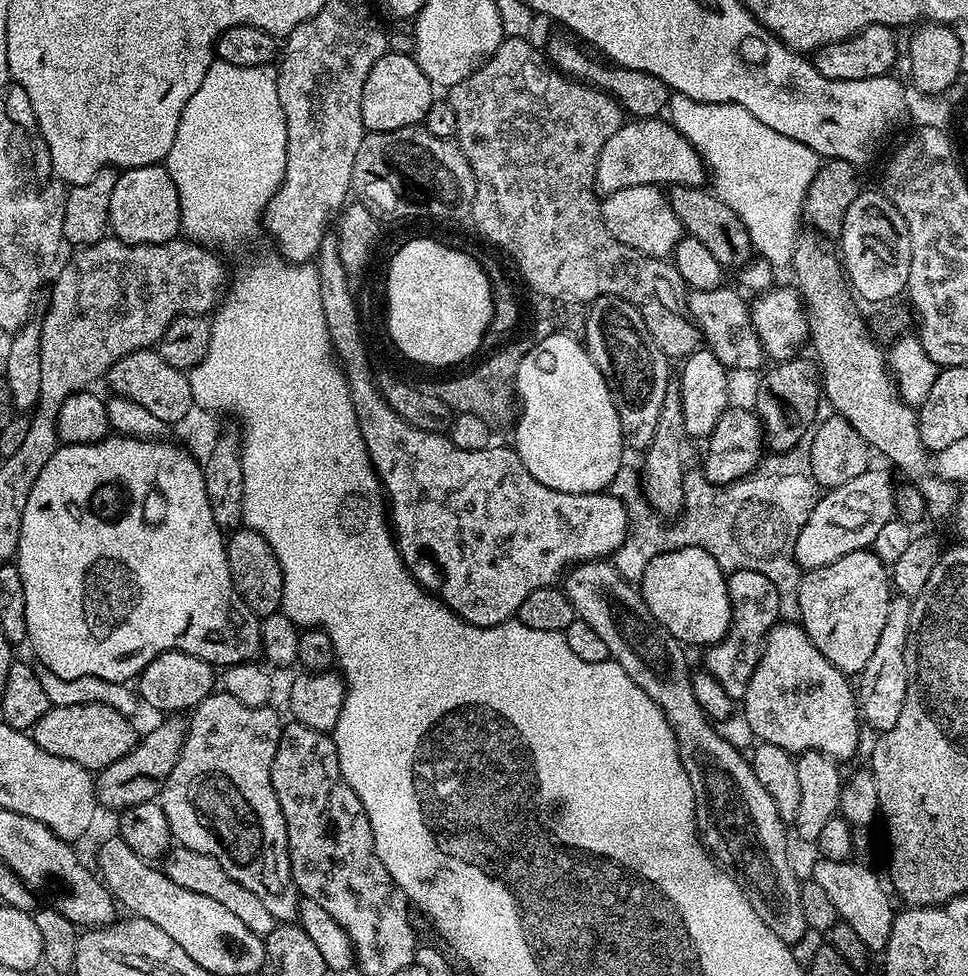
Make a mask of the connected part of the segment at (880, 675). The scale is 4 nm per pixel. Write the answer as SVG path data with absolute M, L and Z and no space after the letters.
M893 595L892 605L886 614L886 622L882 626L882 634L874 646L874 654L870 654L870 662L858 674L858 707L865 725L876 728L877 733L889 732L898 722L898 714L902 714L902 702L906 702L906 634L908 633L909 597Z

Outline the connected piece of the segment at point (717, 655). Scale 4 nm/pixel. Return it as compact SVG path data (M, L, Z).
M738 570L726 576L728 593L732 603L732 625L728 633L711 645L704 656L703 667L711 676L722 682L722 690L730 694L733 702L743 701L746 686L750 686L750 678L760 661L760 653L764 650L764 639L768 632L781 619L778 586L766 578L766 574L758 574L758 570Z

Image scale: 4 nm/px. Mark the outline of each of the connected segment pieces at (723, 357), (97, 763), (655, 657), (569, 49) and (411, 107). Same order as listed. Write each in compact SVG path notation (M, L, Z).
M721 286L714 290L691 290L686 296L686 311L700 330L703 343L722 362L725 368L740 372L763 369L766 364L764 347L752 325L749 301L739 296L735 287Z
M75 704L74 706L49 707L48 712L30 730L32 741L46 754L54 754L58 758L70 758L70 762L78 762L78 766L89 770L99 770L110 766L110 762L118 762L130 750L135 748L138 739L136 728L129 717L118 714L105 704Z
M588 560L584 564L577 564L568 569L562 580L564 593L570 598L577 617L590 626L590 630L598 633L598 638L606 642L606 650L609 657L616 661L622 670L662 710L662 714L672 725L672 732L676 735L680 750L680 761L686 770L686 776L690 778L690 786L694 790L696 798L696 826L701 843L707 849L708 855L716 861L726 875L732 879L746 894L750 906L754 906L754 914L770 926L782 942L789 946L803 938L804 932L809 931L806 918L802 918L802 902L800 901L801 881L796 880L796 872L788 861L788 832L786 822L778 814L778 806L774 806L774 798L766 794L762 782L754 774L749 757L741 749L732 745L731 739L719 732L717 725L708 719L708 715L698 706L698 698L694 698L694 686L692 685L692 672L688 668L688 660L684 657L685 645L679 640L673 640L671 634L650 614L646 602L640 597L640 589L635 583L626 578L617 570L615 563L603 560Z
M553 34L549 36L546 55L548 61L565 76L571 80L579 80L581 84L589 84L592 88L601 88L603 92L614 97L625 113L632 118L656 118L667 109L670 90L661 80L654 78L654 74L646 74L642 70L609 66L599 59L596 59L597 61L591 60L590 57L584 56L583 50L585 51L585 49L571 35L563 35Z
M389 50L366 74L366 86L362 86L362 122L370 132L411 128L426 118L433 99L434 86L422 74L415 55Z

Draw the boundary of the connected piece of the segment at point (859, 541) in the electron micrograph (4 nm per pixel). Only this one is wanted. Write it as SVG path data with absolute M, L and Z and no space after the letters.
M876 466L869 467L868 471L858 474L858 478L846 482L846 486L825 491L817 499L794 546L795 561L801 569L821 568L830 562L838 562L838 558L846 554L871 549L874 538L878 538L878 530L894 519L896 511L893 473L888 472Z

